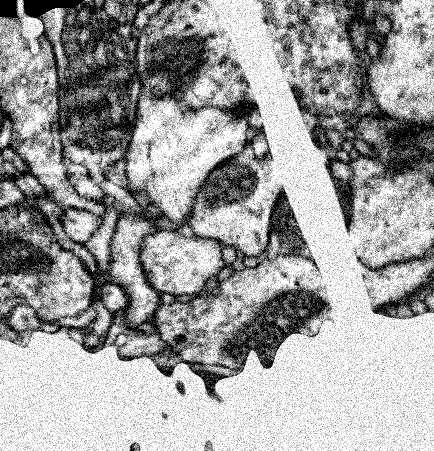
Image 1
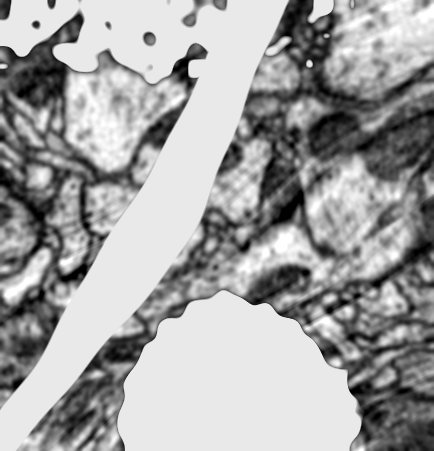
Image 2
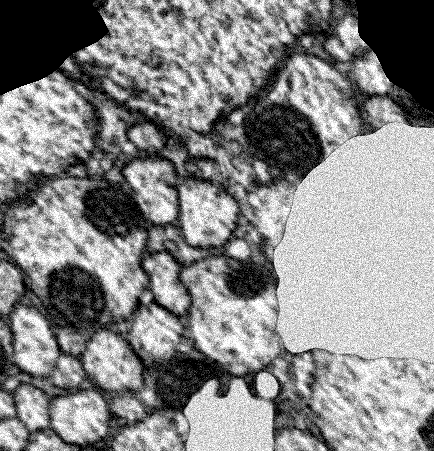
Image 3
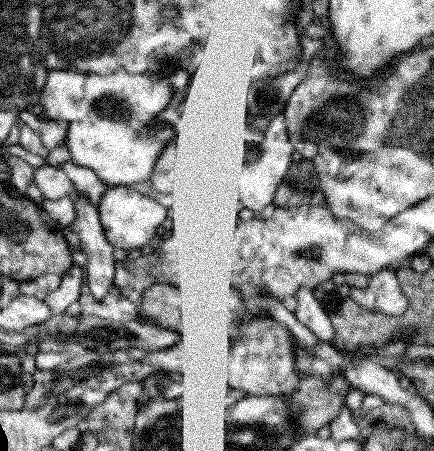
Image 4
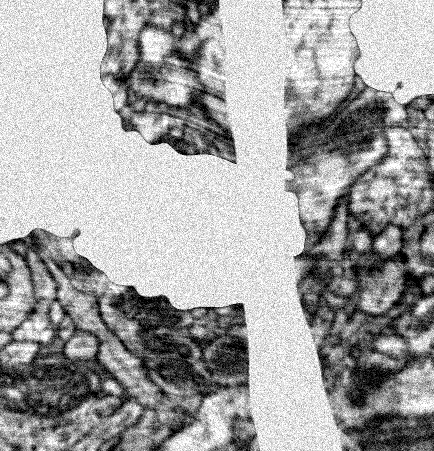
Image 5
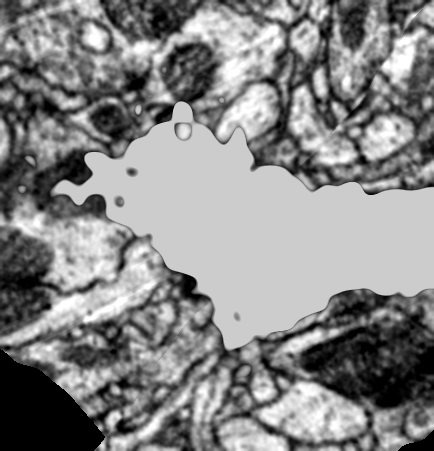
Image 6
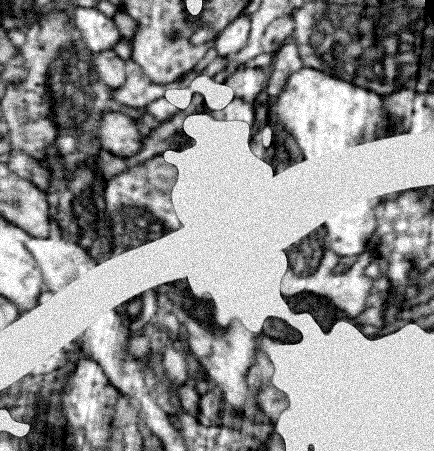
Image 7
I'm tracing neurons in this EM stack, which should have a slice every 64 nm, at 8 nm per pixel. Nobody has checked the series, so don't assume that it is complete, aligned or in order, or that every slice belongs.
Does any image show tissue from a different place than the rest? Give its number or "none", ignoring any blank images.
3

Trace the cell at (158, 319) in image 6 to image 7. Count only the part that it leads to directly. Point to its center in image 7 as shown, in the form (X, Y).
(188, 397)

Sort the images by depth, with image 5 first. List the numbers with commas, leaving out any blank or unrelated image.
5, 7, 1, 2, 4, 6

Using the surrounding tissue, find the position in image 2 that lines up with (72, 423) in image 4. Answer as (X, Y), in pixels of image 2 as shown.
(90, 434)

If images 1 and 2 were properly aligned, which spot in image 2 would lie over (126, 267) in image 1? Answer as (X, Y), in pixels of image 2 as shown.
(66, 212)

